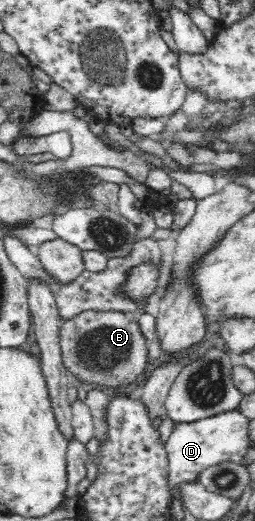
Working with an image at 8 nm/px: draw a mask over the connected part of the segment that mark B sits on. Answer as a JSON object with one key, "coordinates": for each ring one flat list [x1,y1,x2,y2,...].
{"coordinates":[[87,311,63,320,60,329,62,359,71,377,87,383,126,389,140,382,149,363,147,339,137,319,126,312]]}

